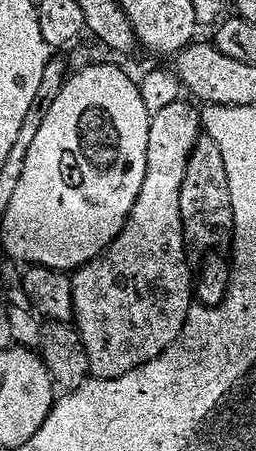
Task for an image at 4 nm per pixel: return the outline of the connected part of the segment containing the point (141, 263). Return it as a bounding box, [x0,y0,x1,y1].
[70,102,203,380]

